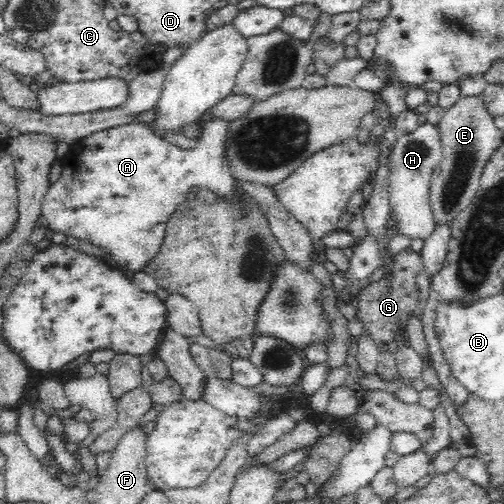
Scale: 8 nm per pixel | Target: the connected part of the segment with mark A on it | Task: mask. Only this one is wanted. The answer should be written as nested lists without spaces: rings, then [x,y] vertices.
[[[224,119],[203,120],[201,123],[202,130],[200,132],[200,135],[197,138],[197,143],[193,149],[182,149],[181,147],[172,145],[172,143],[169,143],[164,138],[155,135],[152,129],[144,125],[144,122],[121,124],[120,126],[117,126],[114,128],[107,128],[106,130],[95,132],[94,134],[89,134],[88,136],[85,136],[84,138],[77,140],[72,145],[69,145],[69,151],[64,156],[62,156],[61,158],[58,158],[58,161],[60,161],[62,165],[62,176],[60,176],[60,179],[57,182],[54,182],[54,184],[50,186],[50,189],[47,191],[47,194],[44,195],[44,201],[42,202],[42,205],[41,205],[41,214],[42,216],[44,216],[44,219],[46,220],[46,226],[52,230],[55,230],[56,232],[61,232],[63,234],[66,234],[67,236],[74,236],[90,244],[94,244],[98,248],[102,248],[105,252],[108,252],[109,255],[112,256],[112,262],[114,267],[120,266],[120,268],[124,268],[124,270],[128,268],[130,272],[138,272],[138,271],[142,271],[143,268],[145,267],[145,264],[152,261],[152,258],[154,258],[154,256],[157,256],[159,254],[159,250],[161,248],[162,242],[164,241],[164,238],[165,238],[165,232],[168,226],[168,222],[171,220],[172,216],[174,215],[174,212],[177,210],[177,207],[181,203],[184,203],[187,200],[189,189],[191,189],[192,187],[206,189],[210,192],[214,192],[216,195],[220,196],[221,198],[227,198],[227,200],[229,200],[229,202],[233,202],[233,204],[234,202],[237,202],[237,204],[241,204],[241,214],[243,214],[243,216],[246,216],[246,205],[244,205],[244,203],[240,203],[240,195],[238,195],[238,192],[241,192],[241,194],[246,194],[246,193],[244,193],[244,191],[236,187],[236,182],[235,182],[236,179],[232,177],[232,172],[230,170],[230,163],[228,163],[228,159],[226,158],[226,134],[228,132],[228,124],[229,124],[229,121],[225,121]]]

